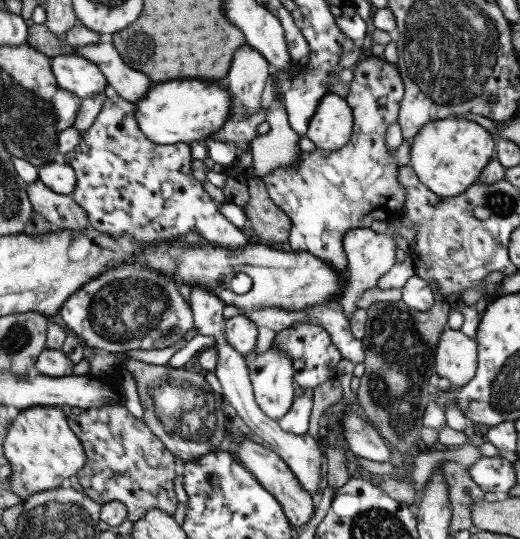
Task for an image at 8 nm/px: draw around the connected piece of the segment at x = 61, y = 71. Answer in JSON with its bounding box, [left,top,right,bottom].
[50,53,110,100]

